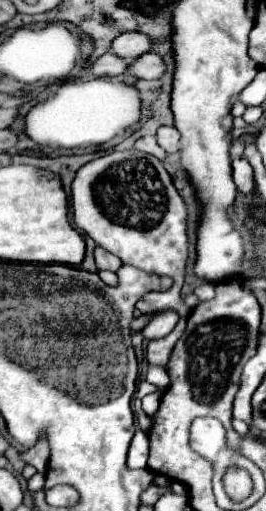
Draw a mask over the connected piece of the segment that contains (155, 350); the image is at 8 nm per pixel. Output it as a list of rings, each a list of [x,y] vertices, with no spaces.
[[[181,317],[181,320],[177,322],[173,332],[169,332],[169,336],[161,338],[161,340],[151,340],[149,346],[147,346],[147,360],[149,364],[159,364],[159,366],[165,366],[167,360],[169,360],[169,354],[175,346],[175,342],[183,336],[186,328],[186,318]]]

